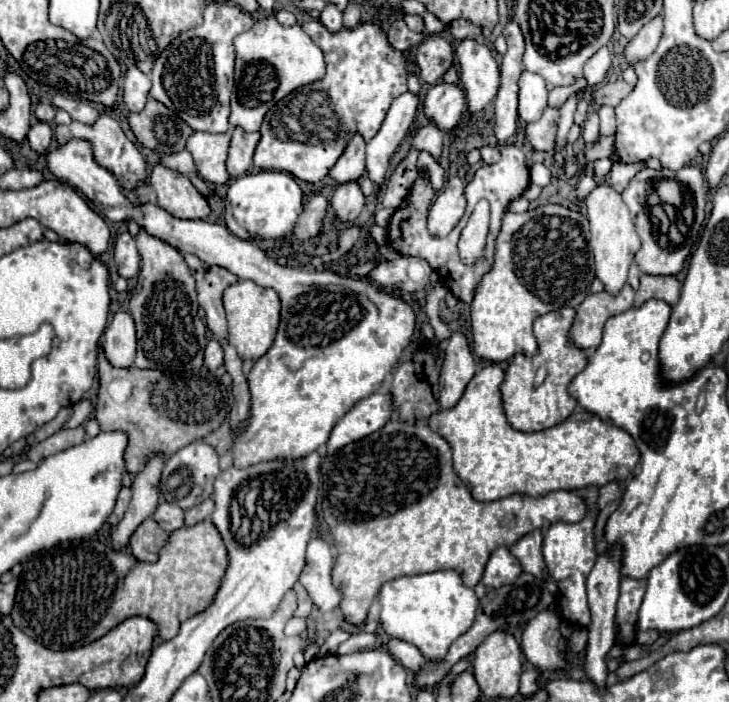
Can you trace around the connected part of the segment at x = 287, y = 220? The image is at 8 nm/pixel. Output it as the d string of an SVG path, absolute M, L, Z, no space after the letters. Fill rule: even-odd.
M253 172L235 178L229 184L227 202L233 210L235 220L251 234L263 240L283 238L293 230L301 210L303 210L303 192L295 178L285 172Z

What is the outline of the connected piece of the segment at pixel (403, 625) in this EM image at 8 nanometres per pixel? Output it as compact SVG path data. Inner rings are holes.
M439 570L431 574L401 576L391 580L383 584L379 602L383 630L391 638L399 638L417 646L427 660L435 662L441 662L449 652L449 646L473 626L479 606L473 588L467 588L455 570Z

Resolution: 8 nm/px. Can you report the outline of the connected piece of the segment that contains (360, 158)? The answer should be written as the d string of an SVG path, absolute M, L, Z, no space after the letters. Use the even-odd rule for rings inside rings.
M355 134L347 142L343 154L339 156L335 166L331 168L329 176L341 184L341 182L359 180L359 176L363 172L365 172L365 140L361 134Z

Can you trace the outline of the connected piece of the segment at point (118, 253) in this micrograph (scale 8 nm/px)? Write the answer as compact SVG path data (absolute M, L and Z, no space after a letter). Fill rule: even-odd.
M125 232L117 238L115 242L115 262L117 262L117 272L123 278L135 278L139 274L139 266L141 266L141 256L137 252L135 246L135 238Z

